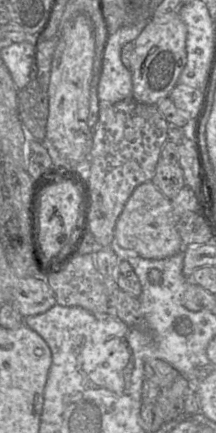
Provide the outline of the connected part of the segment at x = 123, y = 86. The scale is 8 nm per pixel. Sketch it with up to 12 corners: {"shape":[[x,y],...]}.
{"shape":[[149,22],[109,34],[98,83],[99,108],[132,98],[122,47]]}

